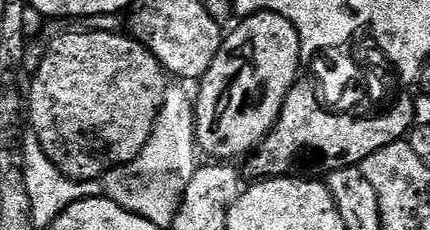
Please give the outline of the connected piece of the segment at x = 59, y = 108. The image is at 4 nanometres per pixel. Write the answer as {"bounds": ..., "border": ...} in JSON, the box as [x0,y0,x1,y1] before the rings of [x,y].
{"bounds":[27,30,167,181],"border":[[[78,30],[48,41],[37,72],[32,73],[27,92],[27,124],[39,146],[64,176],[72,180],[100,181],[105,173],[136,158],[151,138],[156,116],[163,106],[167,73],[140,42],[121,32]]]}

